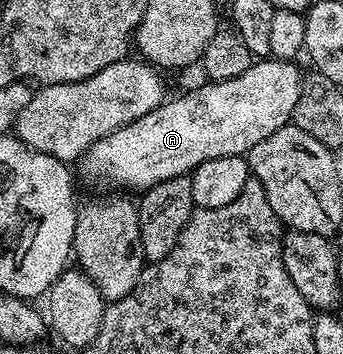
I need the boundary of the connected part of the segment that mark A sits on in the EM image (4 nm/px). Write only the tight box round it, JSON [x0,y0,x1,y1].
[78,58,302,189]

